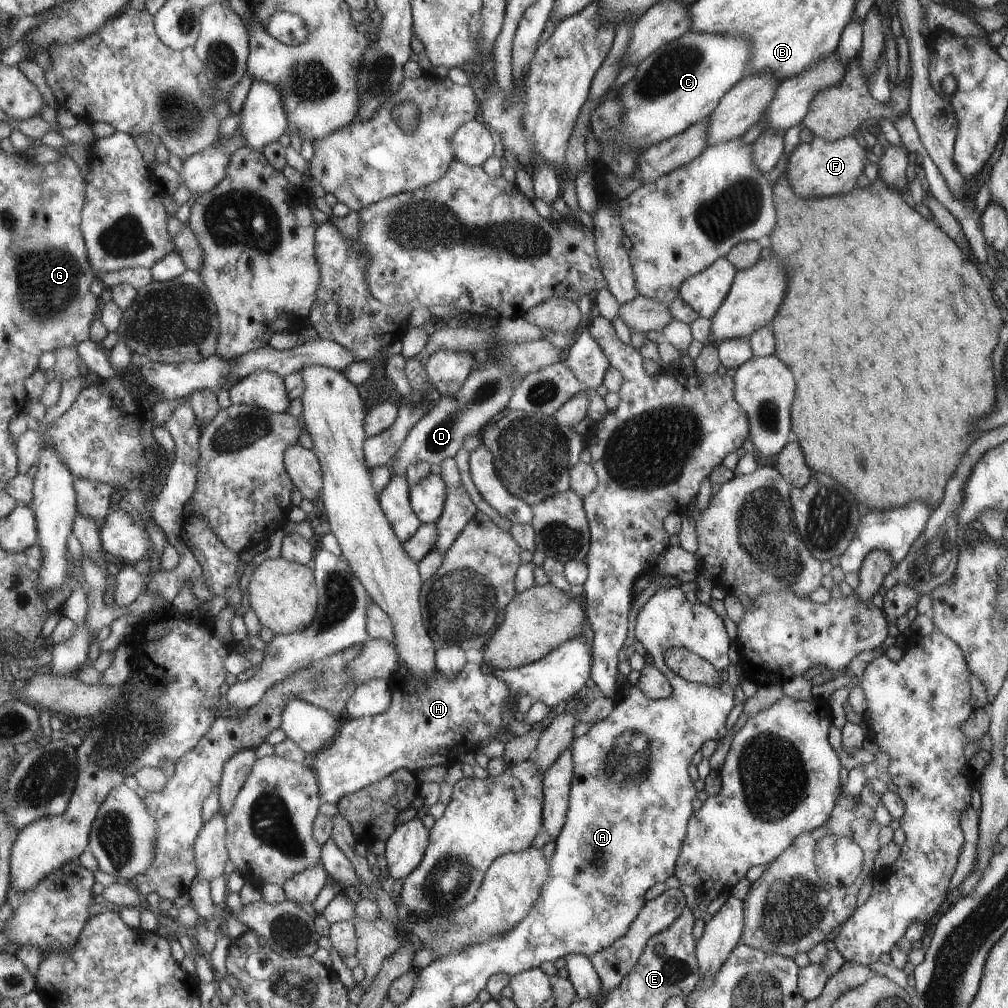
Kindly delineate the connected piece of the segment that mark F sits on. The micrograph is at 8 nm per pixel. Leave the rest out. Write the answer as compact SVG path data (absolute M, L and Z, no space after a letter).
M853 135L826 141L813 137L809 143L799 143L788 154L785 176L793 186L797 196L829 196L829 194L847 194L855 186L857 177L865 166L865 150L859 146Z

